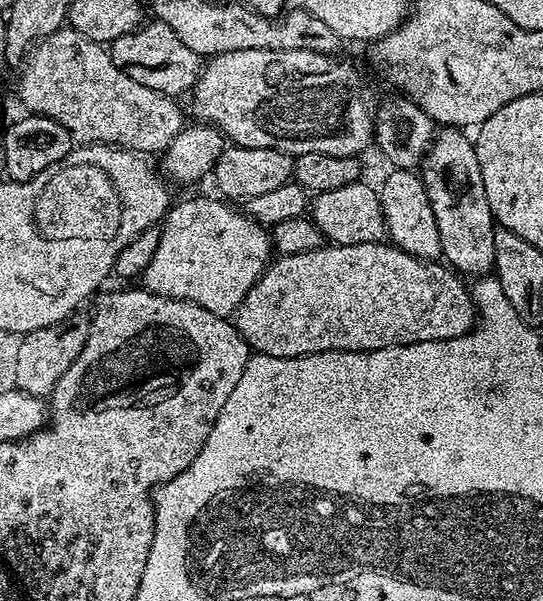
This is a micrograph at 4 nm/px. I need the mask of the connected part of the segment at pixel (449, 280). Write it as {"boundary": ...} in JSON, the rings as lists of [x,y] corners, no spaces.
{"boundary":[[[383,242],[378,246],[328,243],[317,250],[309,250],[305,254],[279,256],[274,262],[268,263],[267,268],[249,290],[249,294],[245,294],[245,298],[239,304],[239,309],[236,310],[233,317],[233,323],[243,341],[251,348],[252,353],[273,358],[297,358],[318,352],[372,352],[382,348],[392,348],[398,344],[448,340],[467,335],[477,323],[475,301],[471,299],[468,285],[466,283],[463,285],[462,282],[464,283],[446,263],[424,260],[423,257],[409,254],[390,242]]]}

